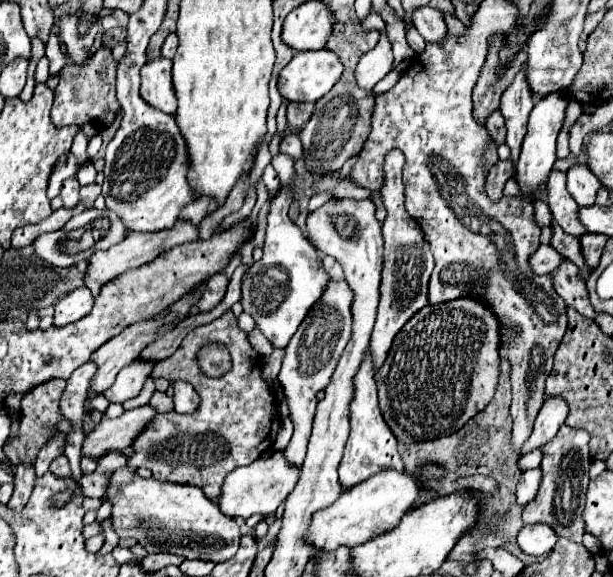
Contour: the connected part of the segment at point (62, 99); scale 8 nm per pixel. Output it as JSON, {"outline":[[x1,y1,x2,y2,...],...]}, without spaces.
{"outline":[[105,45,81,69,67,63,59,75,59,85,53,91,55,103,51,109,51,119,55,125,85,125,87,121,95,121,99,127,109,127,119,113,119,103,115,97,115,69,117,61]]}

